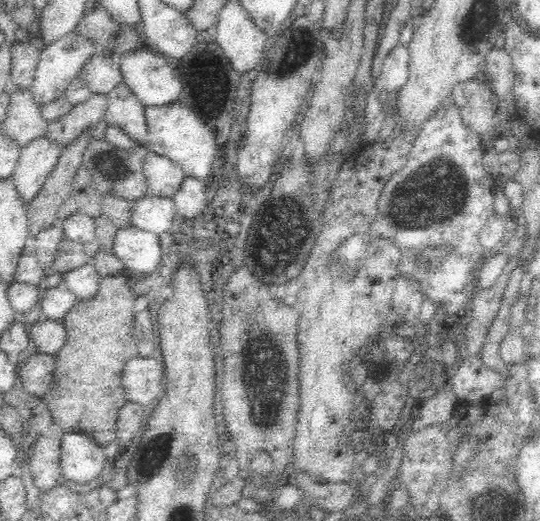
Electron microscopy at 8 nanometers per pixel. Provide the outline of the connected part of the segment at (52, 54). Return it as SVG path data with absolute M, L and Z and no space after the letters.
M73 31L59 38L56 42L47 45L45 50L41 50L41 60L37 65L37 76L35 76L33 89L30 92L37 108L40 110L41 107L63 98L67 86L80 74L79 70L81 70L83 62L87 61L96 52L89 40L75 34Z

